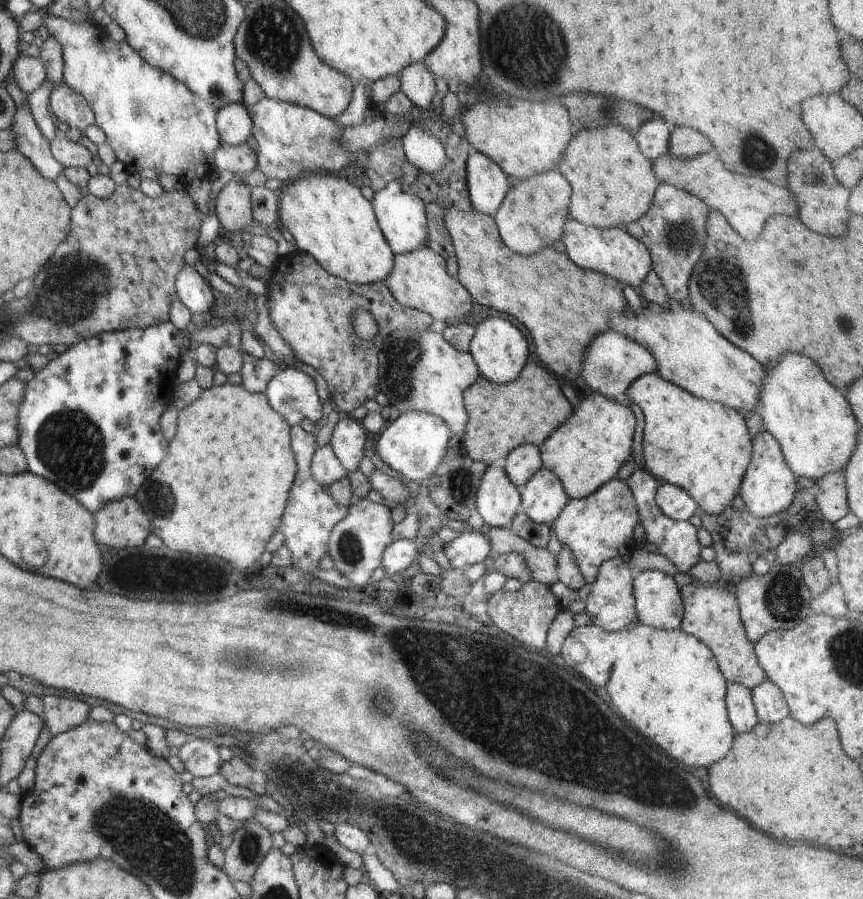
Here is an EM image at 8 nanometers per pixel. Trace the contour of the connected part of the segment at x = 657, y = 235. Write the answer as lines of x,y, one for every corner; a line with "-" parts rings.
659,183
648,212
627,226
629,233
645,244
651,254
652,268
666,287
673,305
688,306
689,280
703,255
707,241
705,224
710,208
697,196
675,186

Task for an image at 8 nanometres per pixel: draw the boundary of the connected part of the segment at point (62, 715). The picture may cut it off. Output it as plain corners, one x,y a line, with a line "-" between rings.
52,694
41,698
41,701
45,710
45,724
52,737
80,726
89,718
91,706
78,699

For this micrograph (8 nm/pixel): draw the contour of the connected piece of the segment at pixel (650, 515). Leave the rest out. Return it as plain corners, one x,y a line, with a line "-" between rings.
638,467
632,472
626,483
635,496
639,523
644,527
645,538
649,542
649,547
651,546
656,552
671,560
680,573
687,573
691,566
701,560
699,554
702,546
696,536
698,528
692,525
690,521
677,521
670,518
660,510
655,501
660,482
647,469
643,470

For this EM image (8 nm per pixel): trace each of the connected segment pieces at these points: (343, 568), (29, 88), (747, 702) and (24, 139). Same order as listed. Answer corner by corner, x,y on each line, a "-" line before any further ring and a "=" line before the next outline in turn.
355,500
349,506
348,514
334,525
329,536
329,552
334,567
352,584
362,586
370,580
370,575
378,566
386,547
393,541
394,522
391,517
390,505
376,503
372,500
=
20,55
13,64
10,79
27,96
40,85
46,84
46,71
40,58
=
727,683
726,706
728,718
736,733
751,731
759,722
751,690
738,683
=
17,106
12,128
17,142
17,149
40,171
44,178
56,182
63,174
63,166
53,157
49,141
36,126
31,110
25,106

